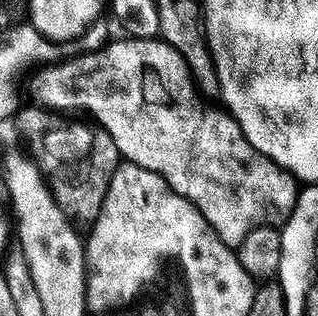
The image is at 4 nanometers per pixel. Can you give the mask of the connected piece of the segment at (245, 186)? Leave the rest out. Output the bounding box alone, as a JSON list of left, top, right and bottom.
[31,38,301,250]

